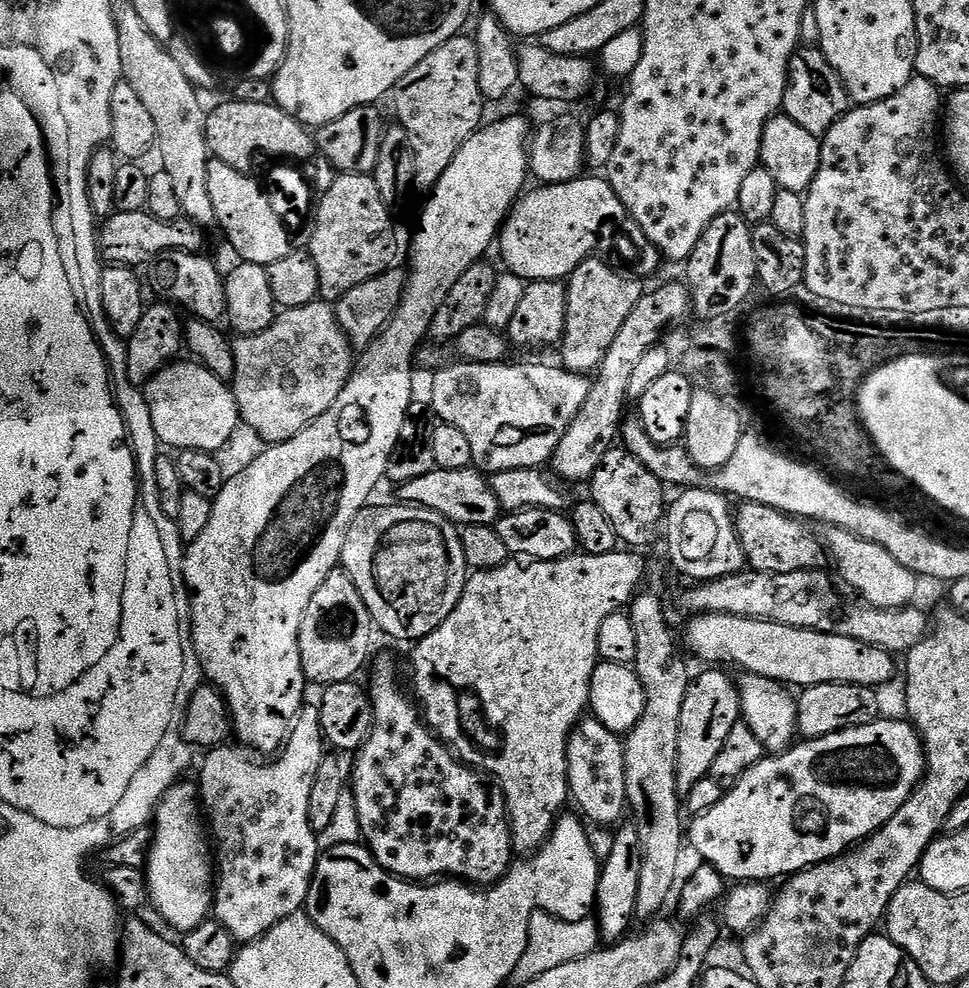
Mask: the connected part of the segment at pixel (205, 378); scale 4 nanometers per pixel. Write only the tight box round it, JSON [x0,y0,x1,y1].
[146,362,241,454]

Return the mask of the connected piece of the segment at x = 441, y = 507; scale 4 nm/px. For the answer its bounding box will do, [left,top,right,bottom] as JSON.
[398,467,502,526]

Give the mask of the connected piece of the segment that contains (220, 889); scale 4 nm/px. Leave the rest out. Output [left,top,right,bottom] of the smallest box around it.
[198,706,326,945]

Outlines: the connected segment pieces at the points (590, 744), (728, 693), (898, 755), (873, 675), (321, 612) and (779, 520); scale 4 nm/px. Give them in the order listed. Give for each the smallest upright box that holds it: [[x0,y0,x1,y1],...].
[[568,718,628,826],[676,670,741,794],[686,718,926,882],[682,614,896,690],[298,572,373,686],[735,502,826,574]]

